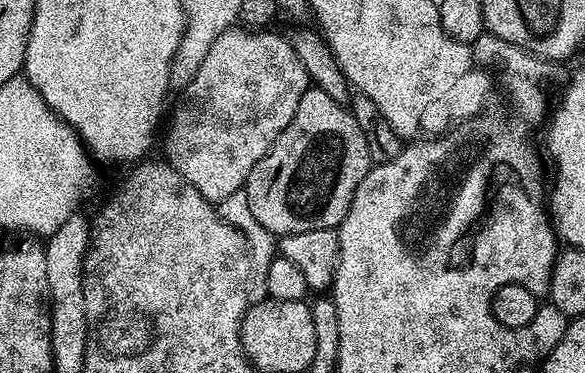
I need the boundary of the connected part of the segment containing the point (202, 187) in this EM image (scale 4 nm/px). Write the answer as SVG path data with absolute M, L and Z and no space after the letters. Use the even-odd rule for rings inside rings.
M252 28L222 32L206 52L202 68L179 91L176 107L171 107L162 134L163 157L207 202L219 204L230 192L244 189L254 164L294 120L298 100L310 88L291 41L268 33Z

